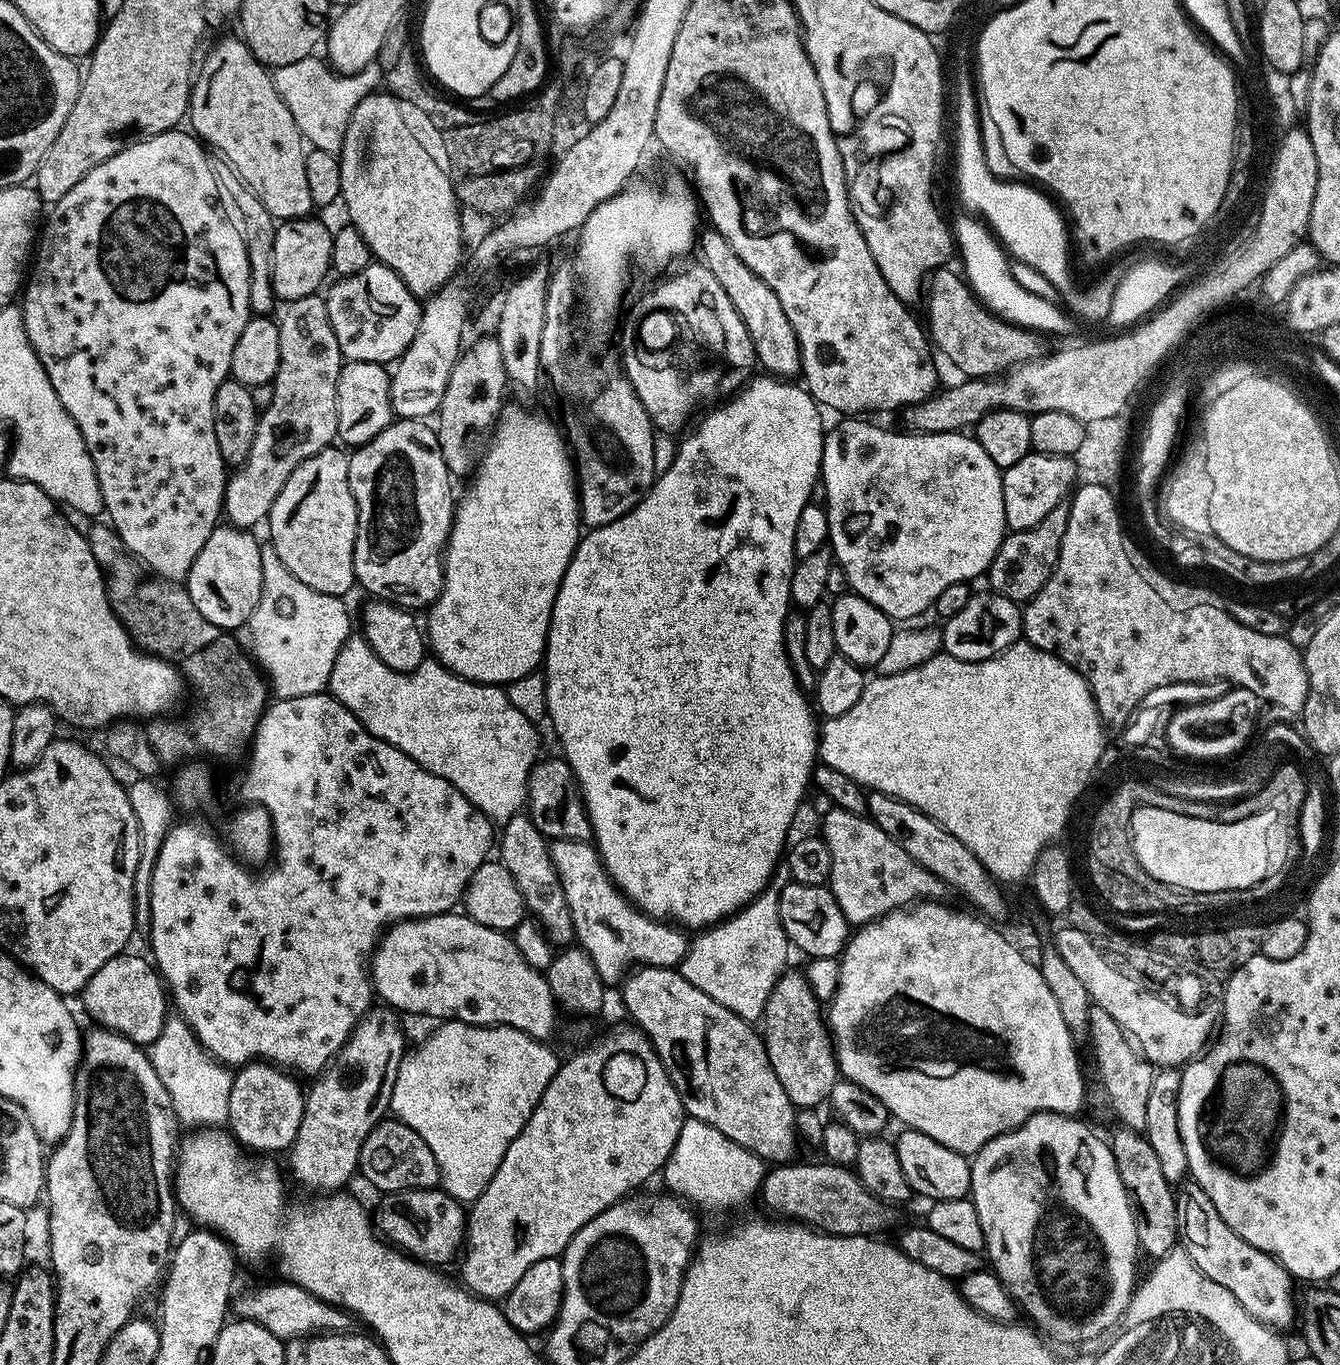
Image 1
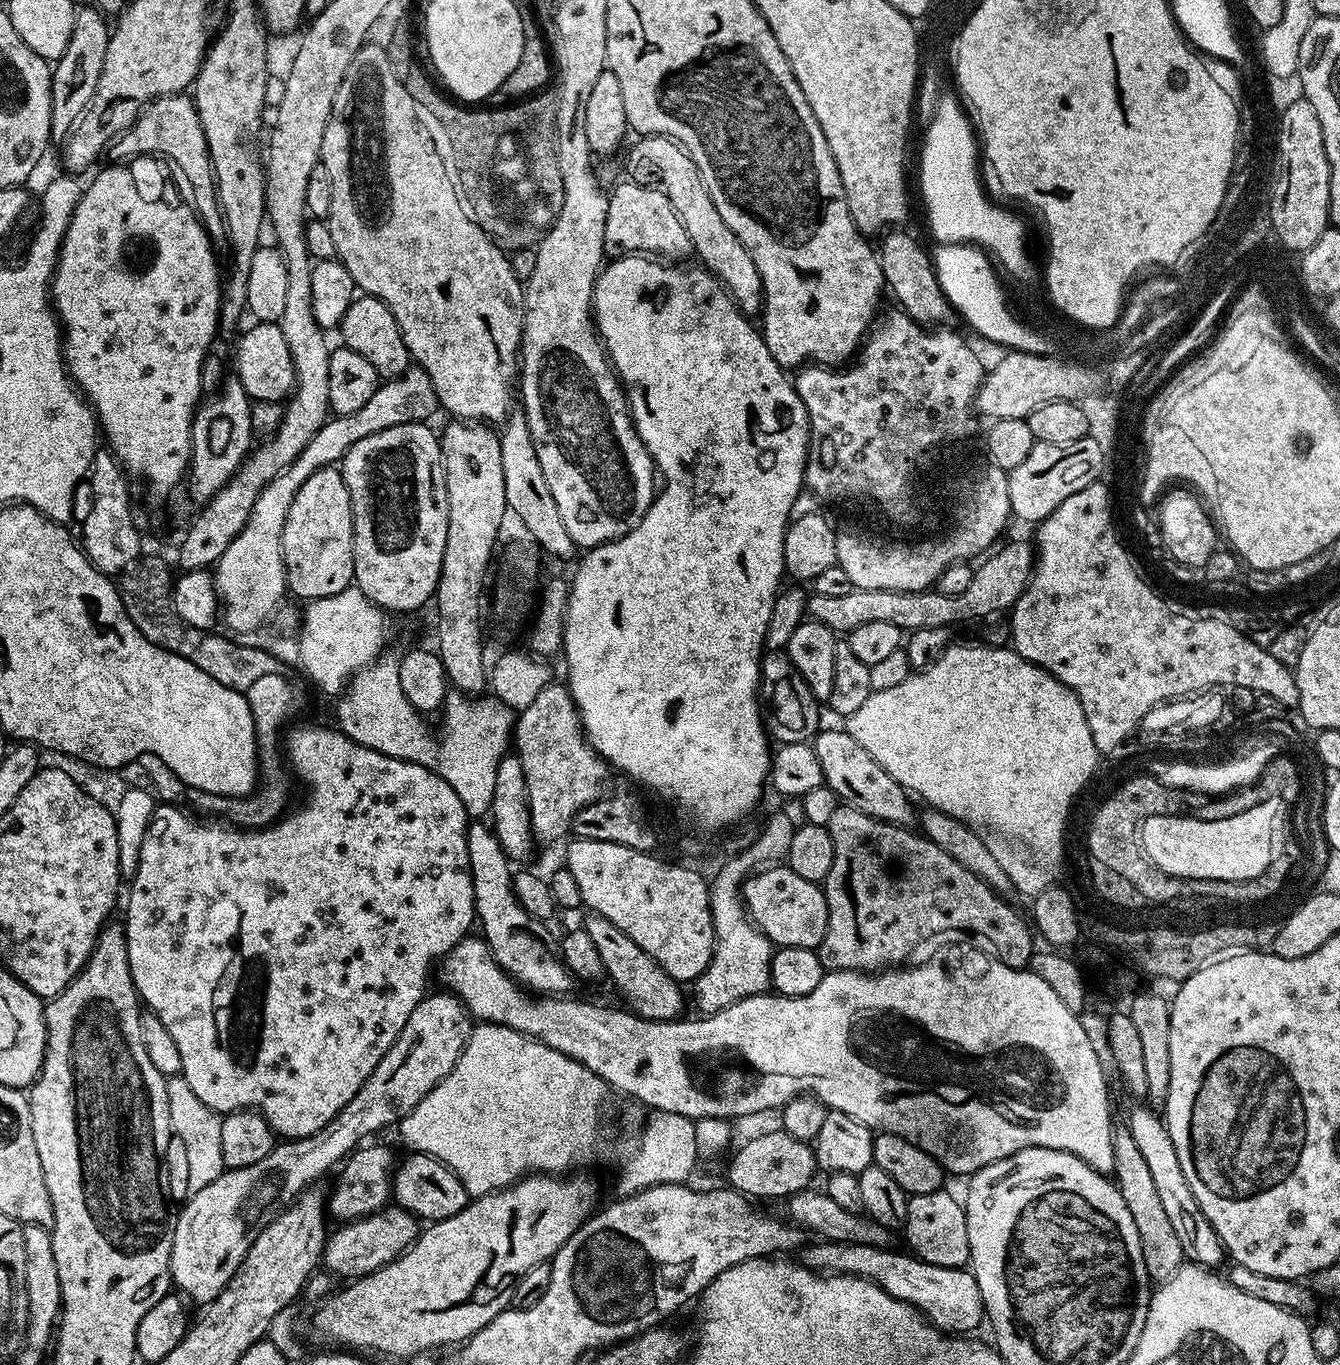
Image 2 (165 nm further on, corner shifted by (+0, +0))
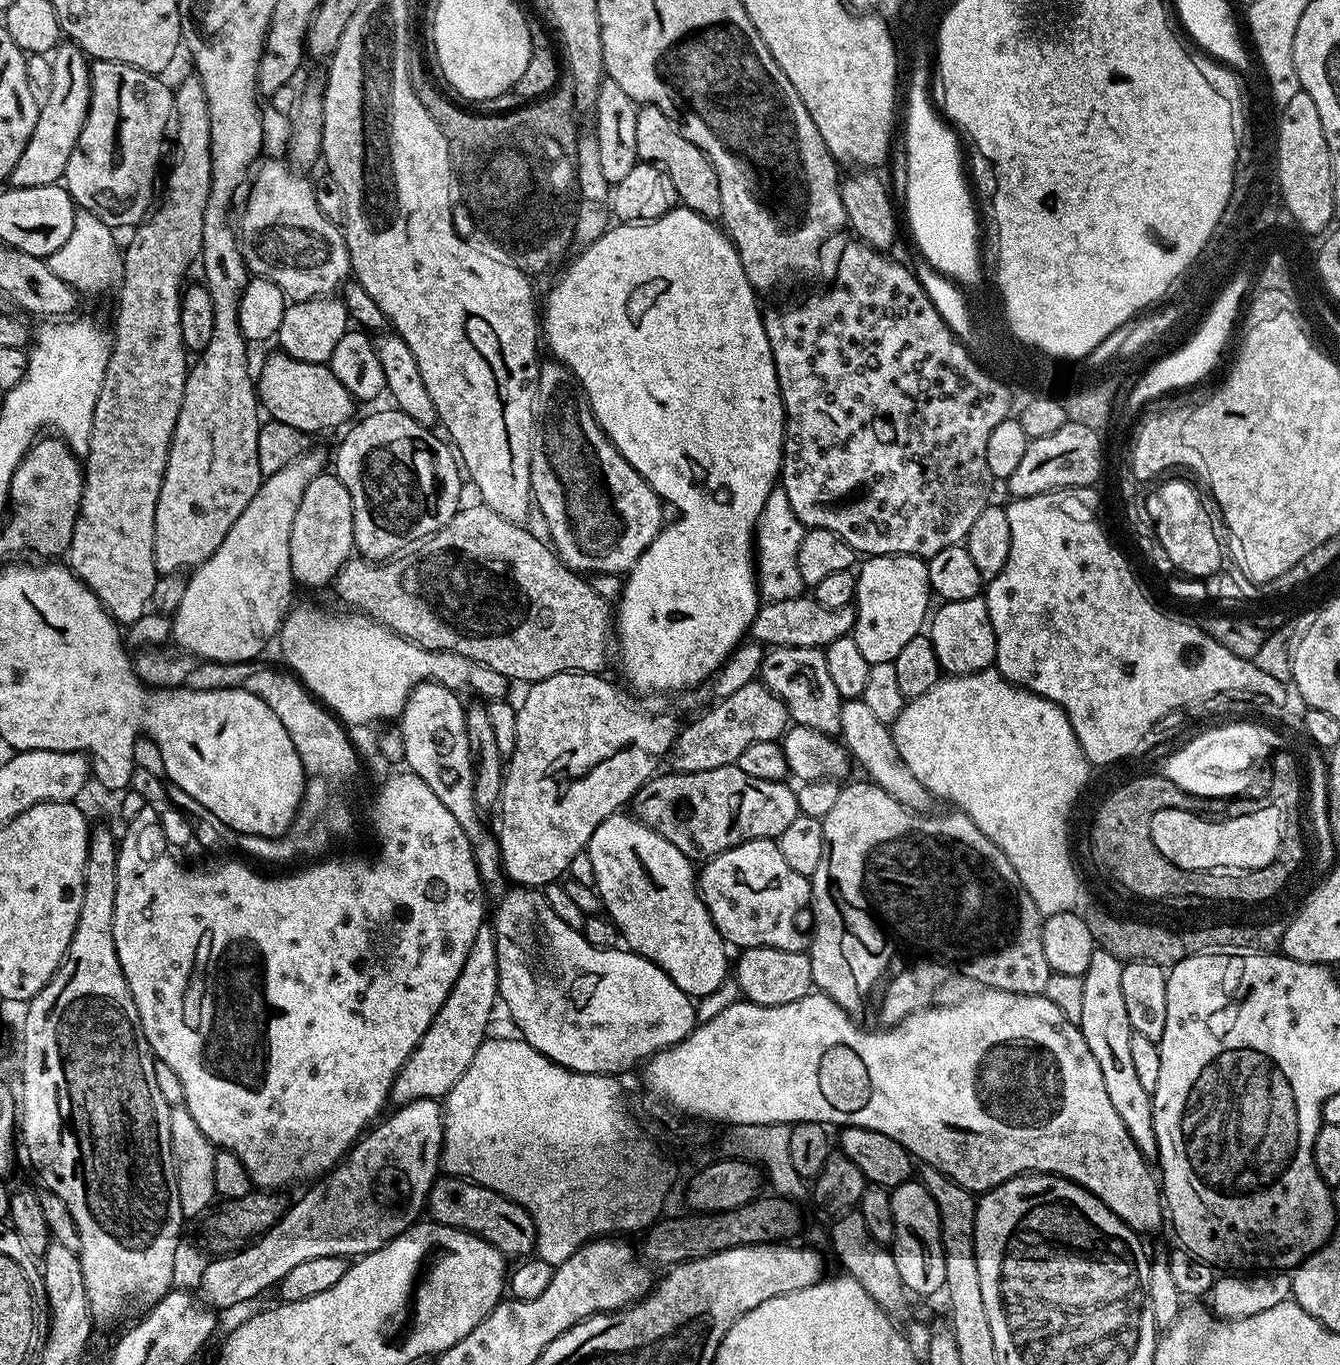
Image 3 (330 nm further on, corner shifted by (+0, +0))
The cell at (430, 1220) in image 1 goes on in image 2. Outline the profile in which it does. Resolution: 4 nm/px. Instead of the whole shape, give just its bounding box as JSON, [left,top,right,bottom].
[323,1206,418,1282]

